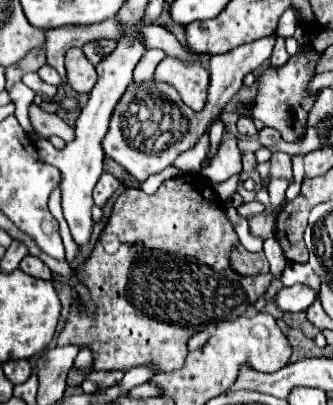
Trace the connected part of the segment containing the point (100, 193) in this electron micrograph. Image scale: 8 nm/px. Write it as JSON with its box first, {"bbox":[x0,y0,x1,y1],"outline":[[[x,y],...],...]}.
{"bbox":[92,173,120,207],"outline":[[[104,173],[104,175],[98,179],[96,187],[94,187],[94,193],[92,193],[94,203],[96,203],[98,207],[102,207],[102,205],[112,197],[112,193],[114,193],[118,187],[120,187],[120,181],[118,181],[116,177]]]}

